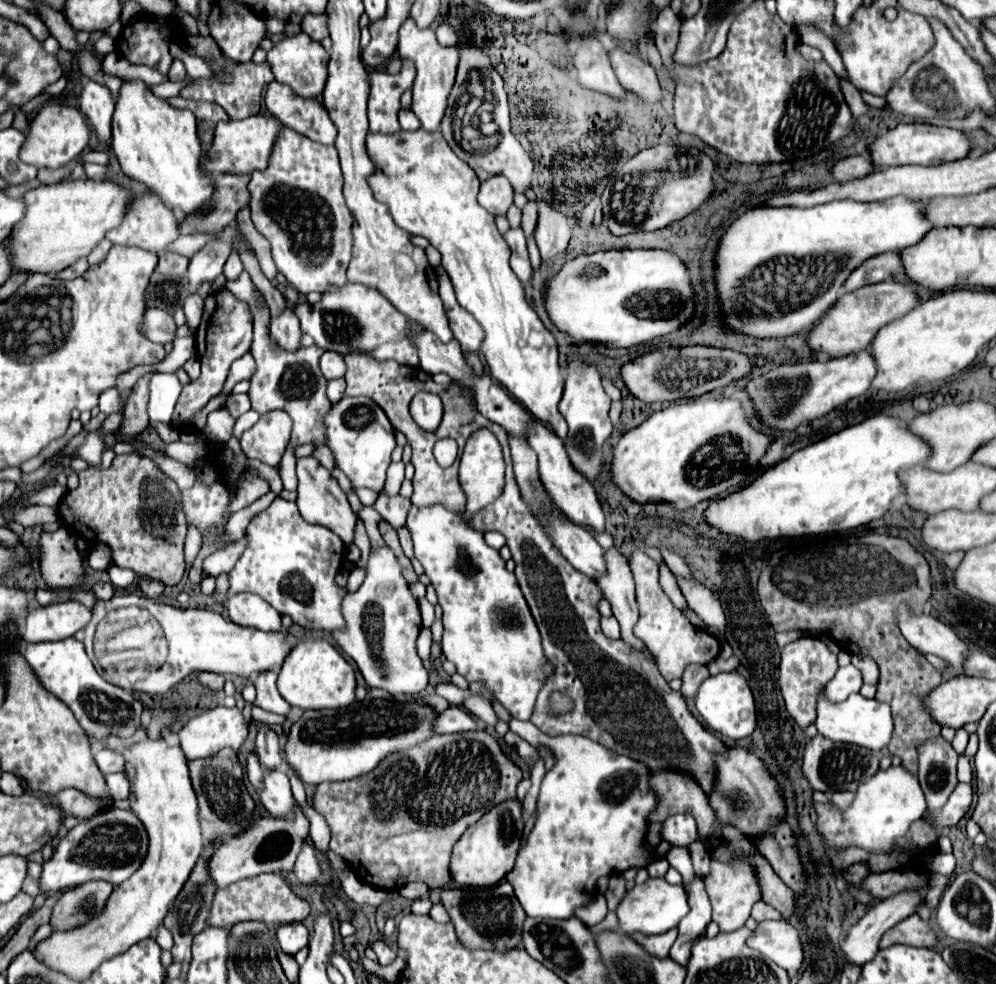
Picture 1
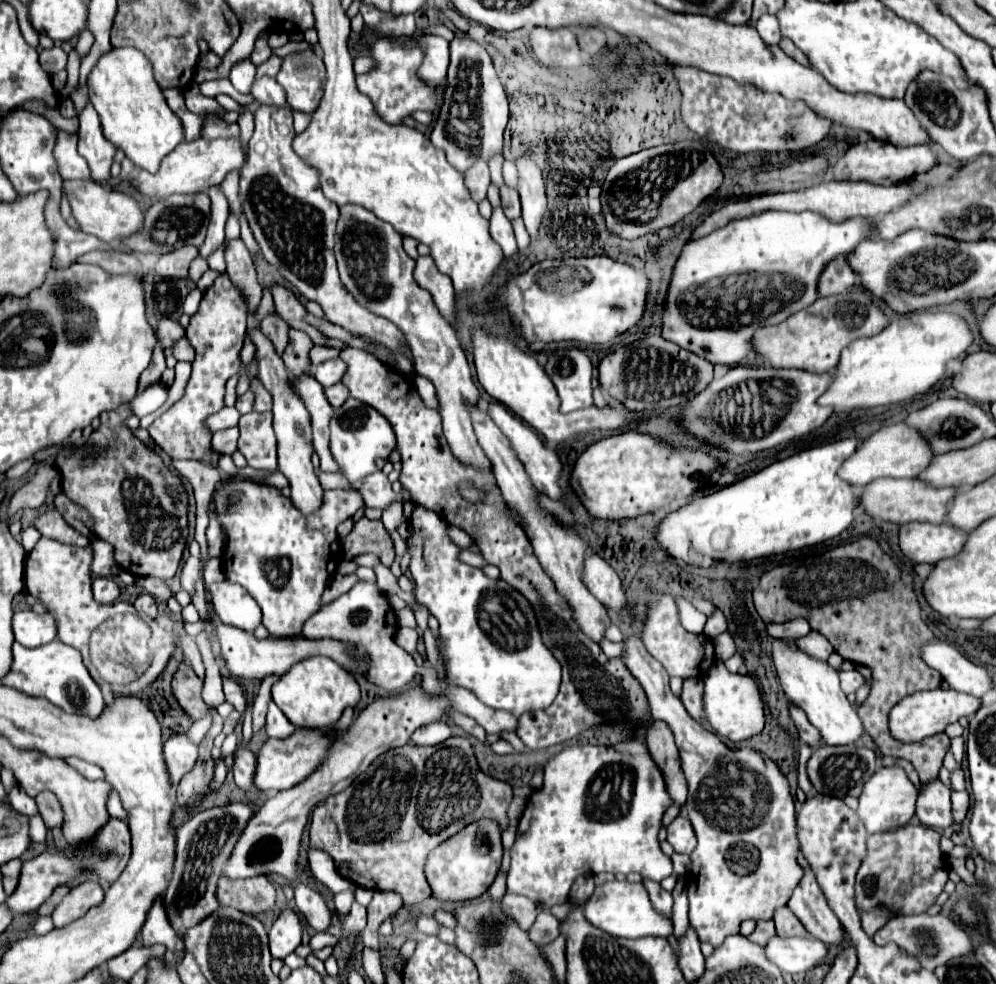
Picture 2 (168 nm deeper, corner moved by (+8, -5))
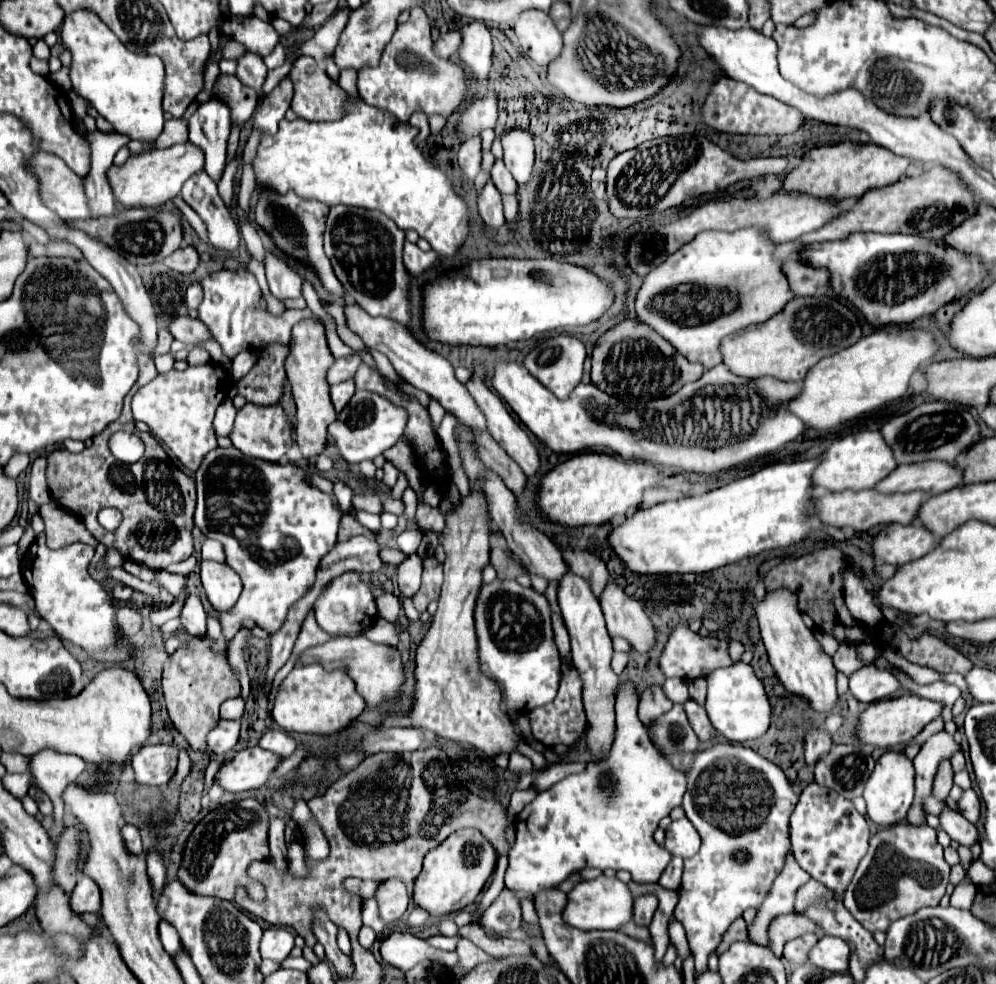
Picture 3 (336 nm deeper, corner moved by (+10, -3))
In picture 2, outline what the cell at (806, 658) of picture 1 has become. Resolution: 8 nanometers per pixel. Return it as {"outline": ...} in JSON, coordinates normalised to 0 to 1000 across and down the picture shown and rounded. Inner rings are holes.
{"outline":[[[791,713],[791,722],[793,722],[793,730],[795,730],[795,734],[797,734],[799,742],[801,742],[803,752],[809,754],[809,756],[813,756],[815,760],[821,758],[821,756],[823,756],[823,746],[821,746],[821,742],[811,734],[807,722],[801,720],[801,717],[795,715],[795,713]]]}

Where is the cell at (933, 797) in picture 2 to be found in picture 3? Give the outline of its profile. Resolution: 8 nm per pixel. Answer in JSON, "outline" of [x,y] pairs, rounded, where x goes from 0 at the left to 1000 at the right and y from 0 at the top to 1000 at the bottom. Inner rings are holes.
{"outline":[[[950,821],[948,825],[946,825],[946,829],[944,829],[944,839],[952,846],[952,850],[956,852],[956,854],[960,854],[962,858],[966,858],[966,860],[978,860],[978,858],[982,858],[984,856],[984,850],[982,850],[982,841],[976,837],[976,835],[972,835],[966,827],[962,827],[962,825],[958,825],[956,821]]]}

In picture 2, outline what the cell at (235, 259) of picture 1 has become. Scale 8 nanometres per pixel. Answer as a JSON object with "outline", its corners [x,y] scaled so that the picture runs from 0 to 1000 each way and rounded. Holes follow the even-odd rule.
{"outline":[[[231,220],[229,226],[227,226],[227,246],[225,246],[225,254],[227,254],[229,248],[231,248],[233,244],[237,244],[237,242],[241,242],[241,228],[239,228],[237,220]]]}

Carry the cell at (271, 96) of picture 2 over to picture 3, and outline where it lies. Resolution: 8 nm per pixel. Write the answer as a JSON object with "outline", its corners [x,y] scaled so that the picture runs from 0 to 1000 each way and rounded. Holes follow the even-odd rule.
{"outline":[[[245,55],[239,59],[237,65],[237,77],[243,85],[255,89],[255,91],[263,91],[263,83],[267,81],[267,65],[263,63],[261,57],[257,55]]]}

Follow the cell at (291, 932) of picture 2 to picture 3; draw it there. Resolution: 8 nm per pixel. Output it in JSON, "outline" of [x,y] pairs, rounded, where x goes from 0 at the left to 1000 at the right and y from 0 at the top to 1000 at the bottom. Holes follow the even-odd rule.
{"outline":[[[267,943],[263,957],[261,957],[261,970],[263,974],[271,974],[275,978],[283,978],[289,974],[289,970],[295,963],[295,949],[285,943]]]}

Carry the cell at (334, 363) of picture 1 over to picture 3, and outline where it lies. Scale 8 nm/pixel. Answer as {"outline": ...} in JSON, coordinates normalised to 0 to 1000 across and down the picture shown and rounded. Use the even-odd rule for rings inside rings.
{"outline":[[[351,360],[335,366],[335,370],[329,376],[329,390],[341,390],[345,386],[353,386],[361,370],[363,370],[361,360]]]}

